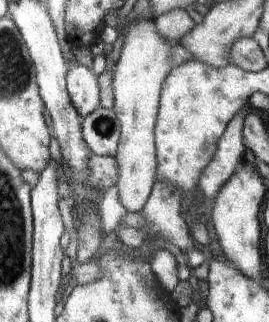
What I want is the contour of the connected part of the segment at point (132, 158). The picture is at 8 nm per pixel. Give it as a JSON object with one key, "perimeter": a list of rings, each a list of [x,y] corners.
{"perimeter":[[[153,19],[133,20],[126,30],[120,58],[113,65],[112,92],[113,109],[122,124],[122,138],[115,156],[118,165],[118,187],[120,203],[126,211],[140,212],[144,207],[156,181],[157,159],[154,128],[159,110],[159,97],[164,80],[172,69],[170,55],[174,45],[182,46],[182,39],[176,43],[162,37]]]}

